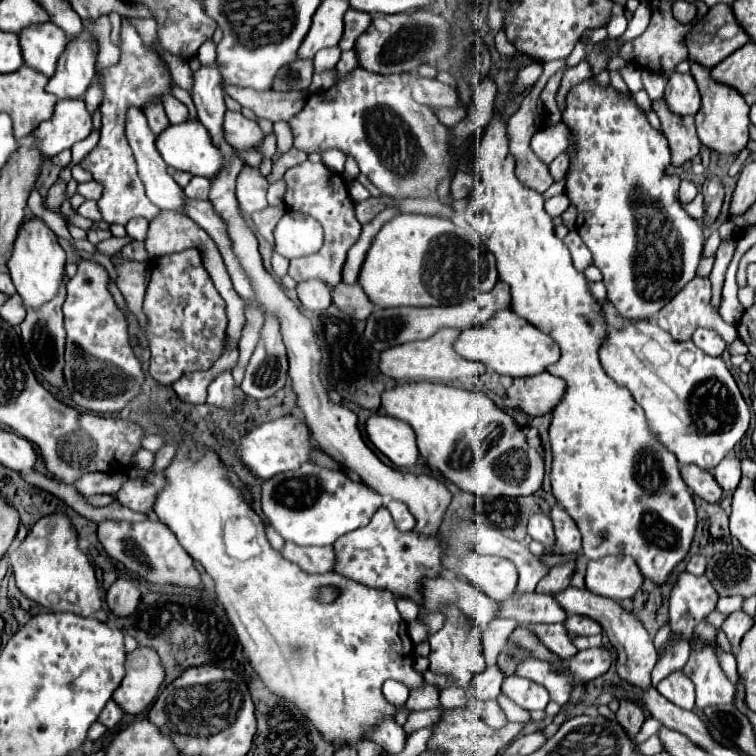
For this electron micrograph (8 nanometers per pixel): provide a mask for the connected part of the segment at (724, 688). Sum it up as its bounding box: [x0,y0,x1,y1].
[683,648,735,710]

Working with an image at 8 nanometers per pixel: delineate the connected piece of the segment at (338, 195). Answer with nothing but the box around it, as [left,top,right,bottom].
[283,160,361,290]

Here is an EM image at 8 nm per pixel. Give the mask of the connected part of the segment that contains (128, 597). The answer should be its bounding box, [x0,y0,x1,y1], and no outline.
[107,576,139,616]

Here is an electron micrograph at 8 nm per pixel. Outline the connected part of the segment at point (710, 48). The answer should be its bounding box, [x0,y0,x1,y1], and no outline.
[685,4,751,68]

